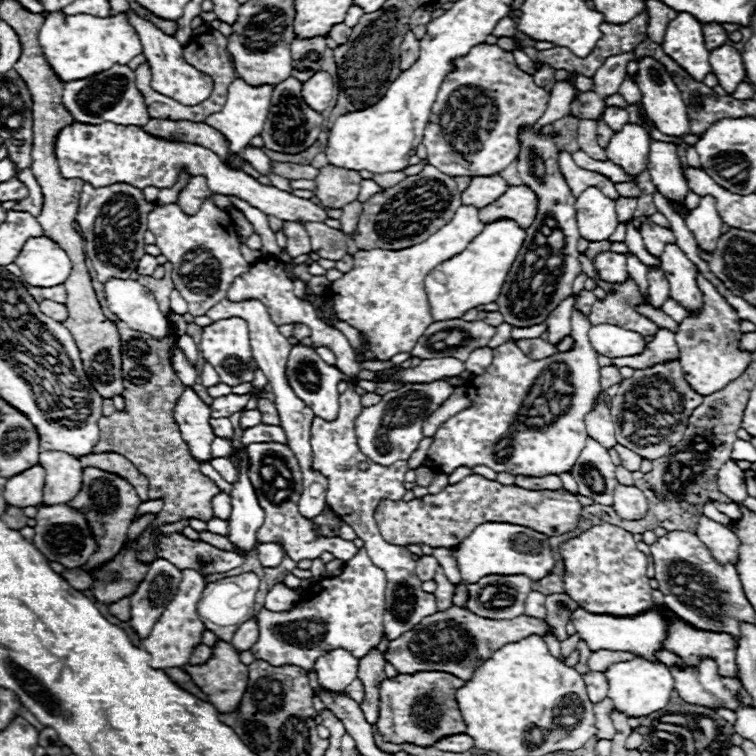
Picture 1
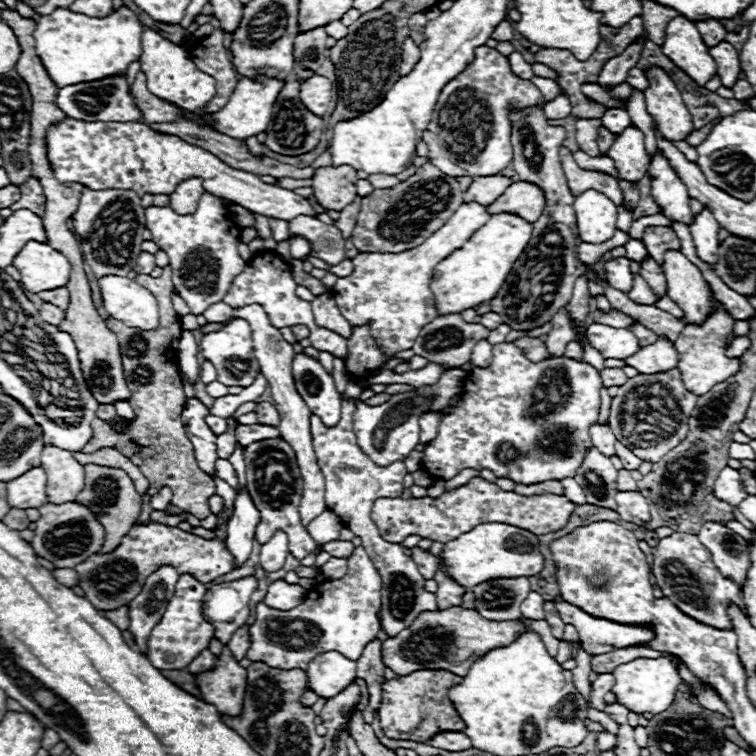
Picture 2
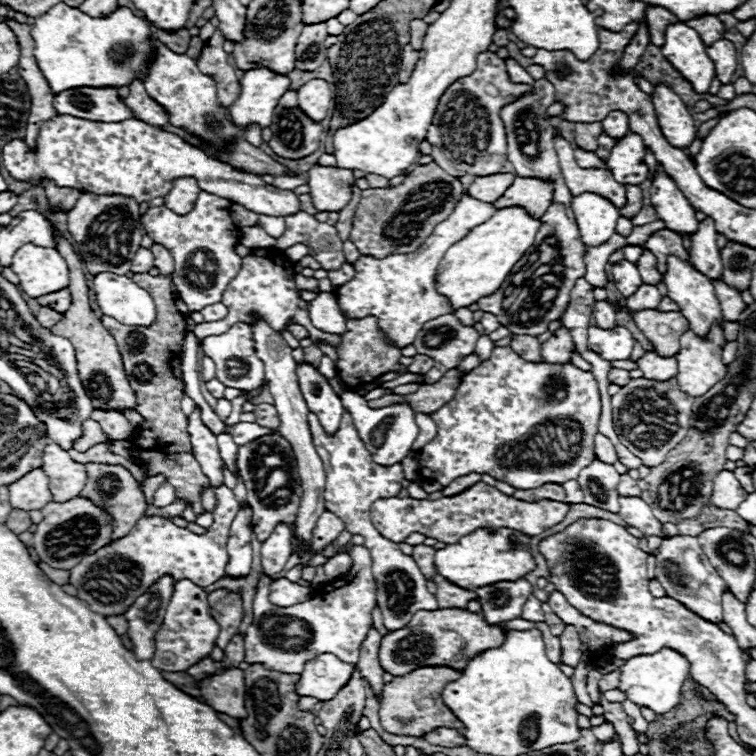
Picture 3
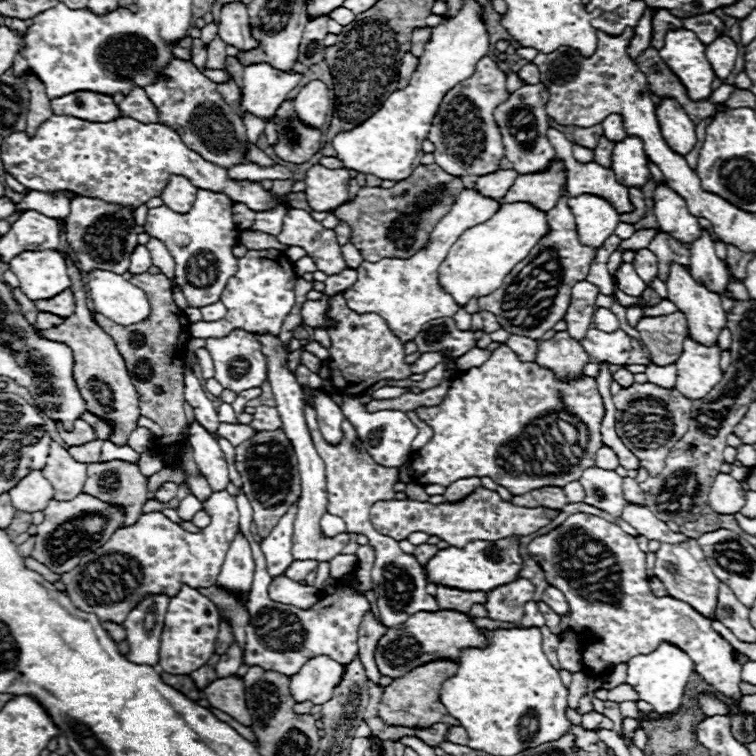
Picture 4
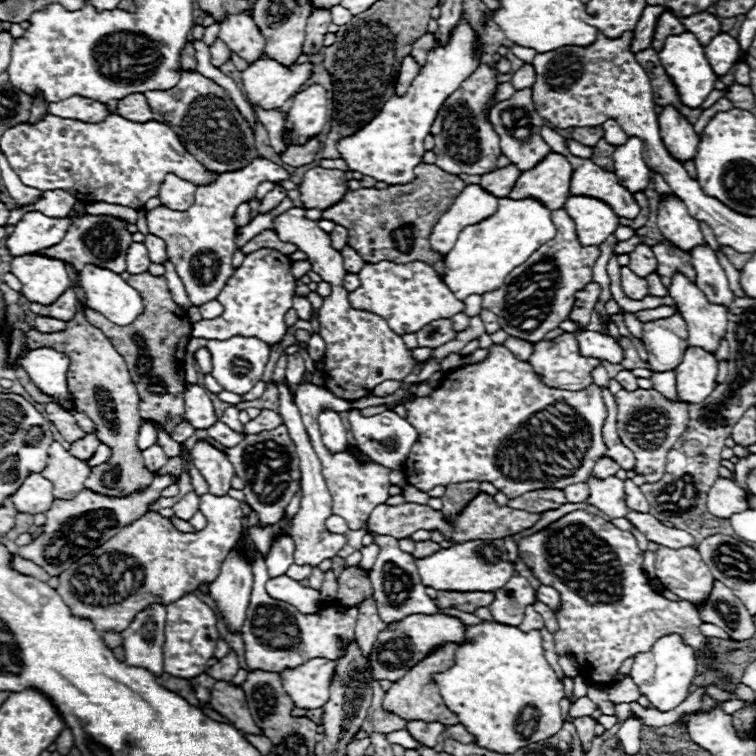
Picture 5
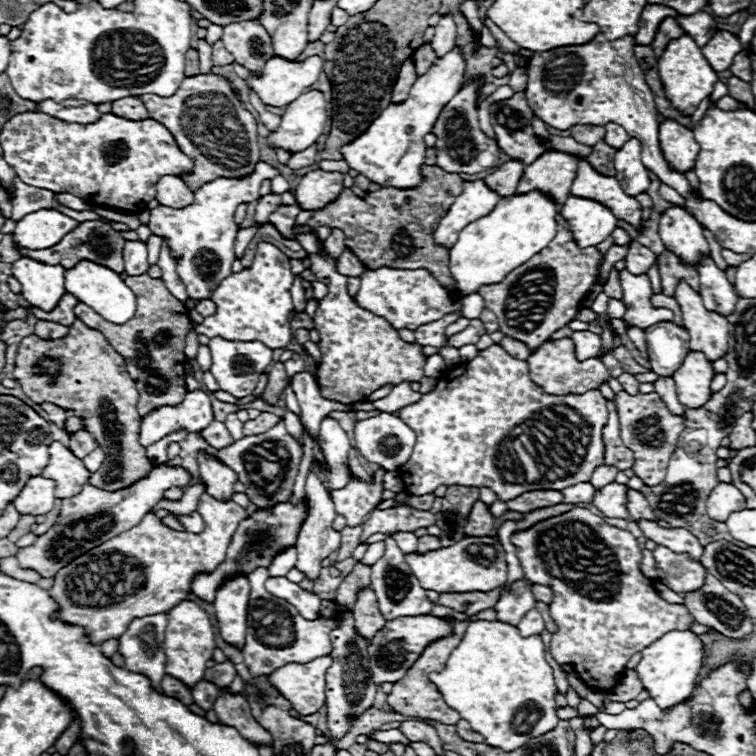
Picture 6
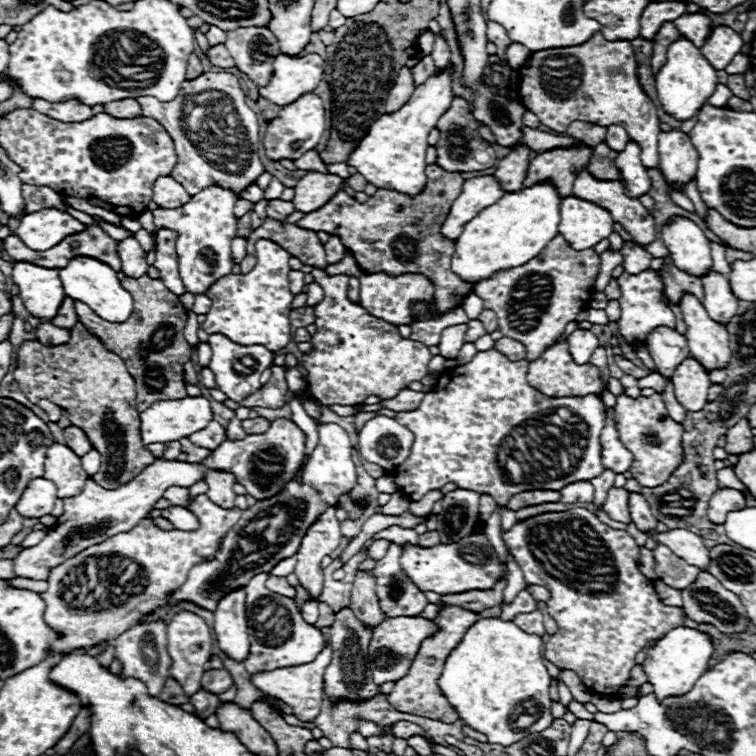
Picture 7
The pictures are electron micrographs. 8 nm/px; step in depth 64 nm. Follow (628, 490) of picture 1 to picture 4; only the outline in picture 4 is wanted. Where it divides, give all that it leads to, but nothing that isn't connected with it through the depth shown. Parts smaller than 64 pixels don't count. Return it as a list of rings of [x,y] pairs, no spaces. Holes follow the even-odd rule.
[[[626,502],[624,510],[622,510],[622,520],[626,520],[630,526],[634,526],[642,536],[646,536],[648,540],[660,540],[660,542],[668,542],[668,544],[676,544],[686,540],[684,534],[678,532],[670,532],[668,526],[664,522],[660,522],[648,506],[638,506],[638,504],[630,504]]]

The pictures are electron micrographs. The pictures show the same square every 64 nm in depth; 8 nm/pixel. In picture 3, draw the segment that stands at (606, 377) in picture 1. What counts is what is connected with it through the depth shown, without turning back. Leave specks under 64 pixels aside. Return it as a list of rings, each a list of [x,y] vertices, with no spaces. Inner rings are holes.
[[[612,368],[612,370],[610,370],[610,374],[608,374],[608,380],[610,380],[612,384],[616,384],[616,386],[624,386],[624,384],[628,384],[628,382],[630,382],[630,376],[628,376],[628,372],[626,372],[626,370]]]

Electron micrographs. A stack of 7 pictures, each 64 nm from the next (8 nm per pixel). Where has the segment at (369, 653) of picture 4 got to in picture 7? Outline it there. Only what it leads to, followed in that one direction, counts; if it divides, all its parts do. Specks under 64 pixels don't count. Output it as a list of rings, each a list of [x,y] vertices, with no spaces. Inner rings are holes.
[[[358,572],[354,578],[352,598],[350,598],[350,608],[354,610],[354,614],[358,614],[358,620],[364,626],[370,626],[370,630],[374,630],[380,622],[384,622],[384,614],[378,606],[374,588],[376,588],[374,576]]]

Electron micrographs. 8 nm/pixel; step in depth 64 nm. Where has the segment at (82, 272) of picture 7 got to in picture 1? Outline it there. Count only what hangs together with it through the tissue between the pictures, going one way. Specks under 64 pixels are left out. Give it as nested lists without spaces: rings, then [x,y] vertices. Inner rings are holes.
[[[112,278],[104,284],[104,290],[110,312],[124,320],[132,330],[150,334],[158,340],[170,336],[170,322],[146,286],[136,280]]]

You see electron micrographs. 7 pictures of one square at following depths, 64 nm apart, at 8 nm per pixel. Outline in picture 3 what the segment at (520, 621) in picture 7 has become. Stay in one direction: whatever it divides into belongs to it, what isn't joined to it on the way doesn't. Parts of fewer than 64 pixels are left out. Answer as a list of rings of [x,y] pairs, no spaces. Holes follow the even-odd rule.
[[[530,596],[526,600],[526,604],[522,606],[522,615],[521,617],[532,622],[543,622],[544,621],[544,612],[542,612],[542,602],[536,598],[536,596]]]

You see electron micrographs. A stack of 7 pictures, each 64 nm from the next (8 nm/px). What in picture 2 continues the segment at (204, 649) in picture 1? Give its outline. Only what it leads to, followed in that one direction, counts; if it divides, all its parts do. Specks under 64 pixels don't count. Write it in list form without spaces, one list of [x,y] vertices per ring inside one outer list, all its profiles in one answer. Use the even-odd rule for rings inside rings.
[[[206,648],[204,654],[200,654],[198,658],[194,658],[194,662],[188,666],[188,670],[194,674],[194,672],[202,672],[202,670],[210,670],[214,668],[214,662],[216,662],[216,656]]]

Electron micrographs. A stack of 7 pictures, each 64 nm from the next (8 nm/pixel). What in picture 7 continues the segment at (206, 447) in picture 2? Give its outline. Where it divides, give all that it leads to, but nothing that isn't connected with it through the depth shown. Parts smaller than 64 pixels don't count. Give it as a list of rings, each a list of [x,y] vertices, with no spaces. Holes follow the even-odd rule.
[[[206,470],[206,480],[208,484],[208,498],[212,502],[216,502],[218,506],[224,506],[224,508],[232,508],[234,506],[234,490],[232,486],[236,484],[236,478],[234,474],[230,472],[220,472],[220,470]]]

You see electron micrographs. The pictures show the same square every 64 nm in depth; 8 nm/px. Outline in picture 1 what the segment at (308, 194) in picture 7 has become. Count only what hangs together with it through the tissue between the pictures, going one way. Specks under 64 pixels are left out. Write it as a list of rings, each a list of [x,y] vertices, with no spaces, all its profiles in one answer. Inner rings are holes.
[[[336,166],[320,168],[316,176],[316,198],[320,198],[326,208],[342,208],[358,198],[362,176],[356,170],[338,170]]]

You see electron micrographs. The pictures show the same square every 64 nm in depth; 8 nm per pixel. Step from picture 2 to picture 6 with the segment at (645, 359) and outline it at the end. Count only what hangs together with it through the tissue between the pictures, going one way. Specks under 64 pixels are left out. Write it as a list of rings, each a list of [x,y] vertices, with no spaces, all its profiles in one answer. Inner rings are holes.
[[[658,378],[654,382],[654,388],[656,392],[660,394],[660,398],[666,402],[666,406],[674,412],[674,414],[682,414],[684,412],[684,406],[678,402],[678,396],[676,396],[676,384],[674,384],[674,378]]]

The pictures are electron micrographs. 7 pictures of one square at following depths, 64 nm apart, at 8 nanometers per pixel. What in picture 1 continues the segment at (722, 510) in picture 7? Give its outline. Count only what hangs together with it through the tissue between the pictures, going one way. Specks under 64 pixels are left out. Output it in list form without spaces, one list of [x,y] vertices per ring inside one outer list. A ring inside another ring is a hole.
[[[734,458],[724,462],[722,468],[718,470],[718,486],[720,486],[720,492],[732,498],[732,502],[742,502],[744,498],[748,498],[744,470],[738,468]]]

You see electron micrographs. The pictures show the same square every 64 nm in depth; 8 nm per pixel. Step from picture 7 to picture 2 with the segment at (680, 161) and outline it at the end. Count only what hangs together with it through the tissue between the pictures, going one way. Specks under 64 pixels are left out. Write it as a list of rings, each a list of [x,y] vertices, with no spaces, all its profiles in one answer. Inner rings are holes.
[[[652,66],[644,72],[648,80],[648,88],[644,90],[648,114],[656,120],[658,132],[670,140],[684,140],[692,128],[692,116],[682,100],[682,94],[670,82],[668,74]]]

